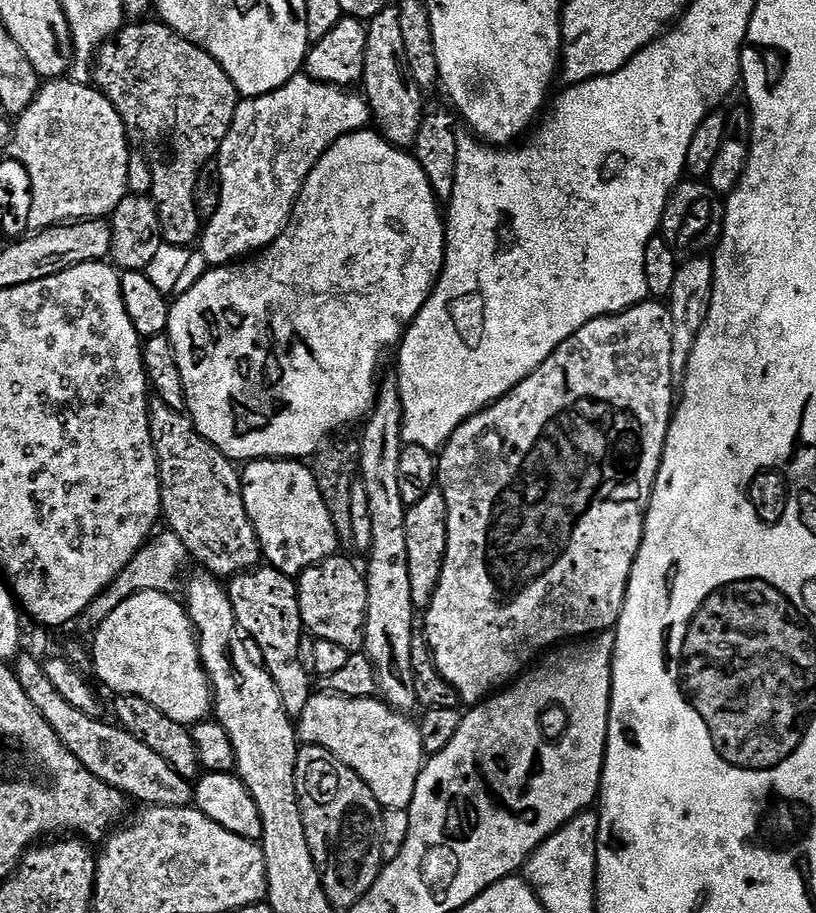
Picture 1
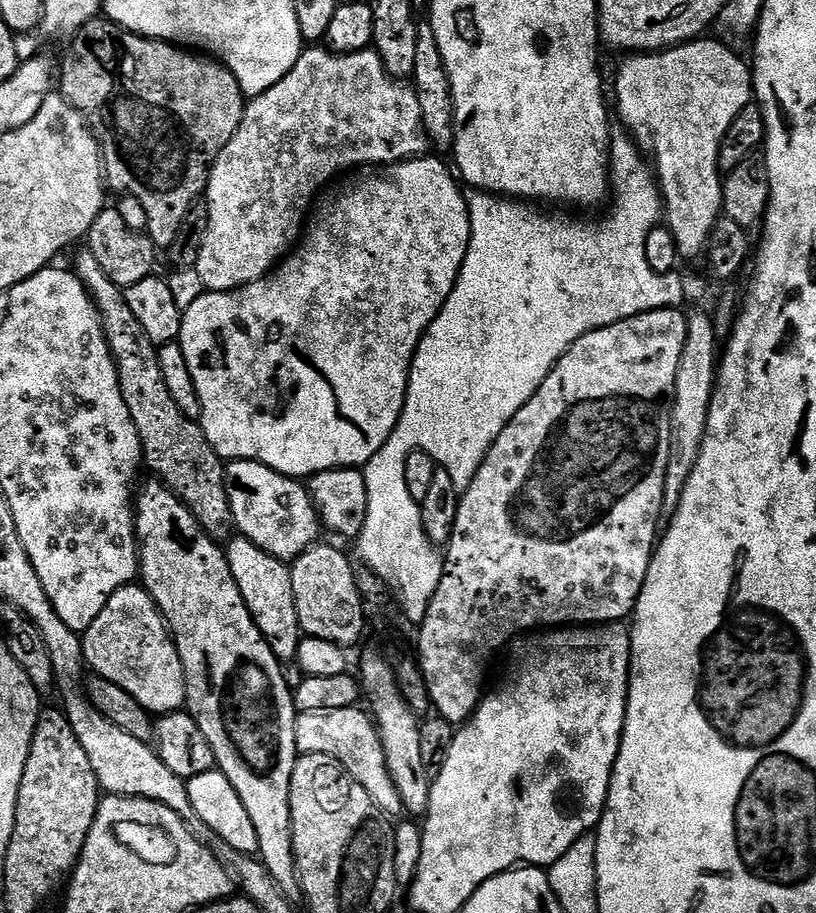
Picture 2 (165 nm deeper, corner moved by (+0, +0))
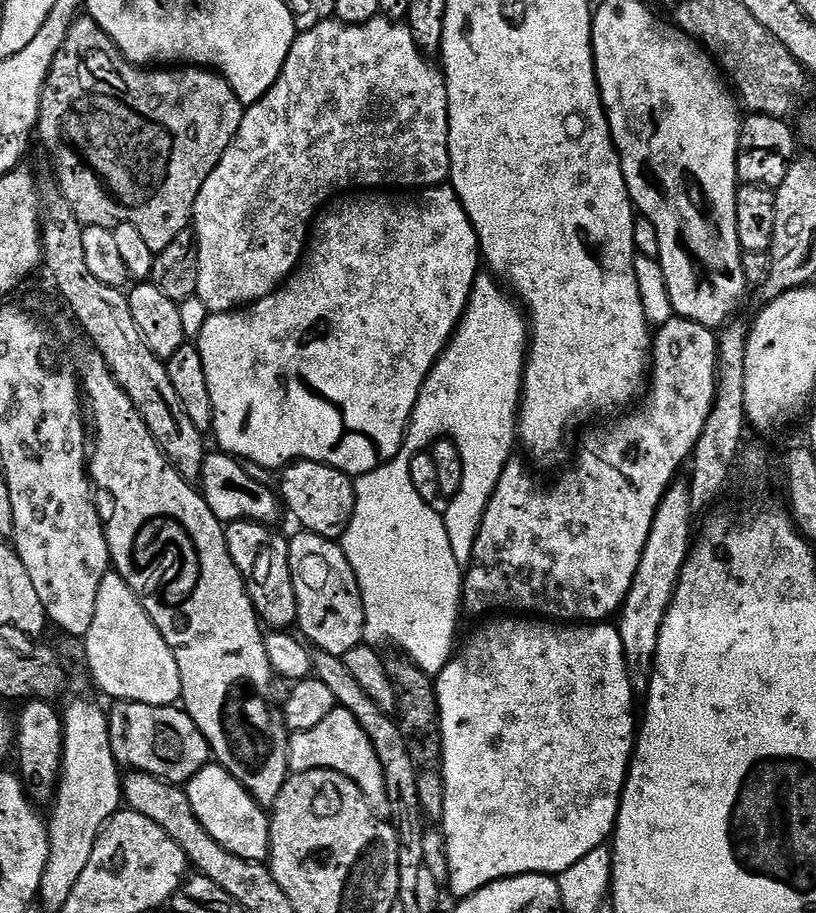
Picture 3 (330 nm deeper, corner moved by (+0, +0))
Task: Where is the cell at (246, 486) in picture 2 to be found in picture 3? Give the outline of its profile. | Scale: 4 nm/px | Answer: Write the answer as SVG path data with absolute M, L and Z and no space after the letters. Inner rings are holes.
M219 450L209 451L205 455L202 474L198 481L205 502L225 526L233 520L253 520L259 524L275 525L280 512L282 516L282 501L279 495L273 489L271 492L262 481L255 480L247 470L249 471L236 457Z

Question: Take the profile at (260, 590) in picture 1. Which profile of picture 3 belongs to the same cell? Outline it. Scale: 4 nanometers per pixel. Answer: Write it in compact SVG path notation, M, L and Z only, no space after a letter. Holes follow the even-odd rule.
M233 520L225 527L224 533L230 558L234 558L234 566L238 566L242 574L257 616L269 629L288 630L291 629L291 624L293 627L297 623L298 598L294 594L288 540L276 530L275 527L253 520Z

